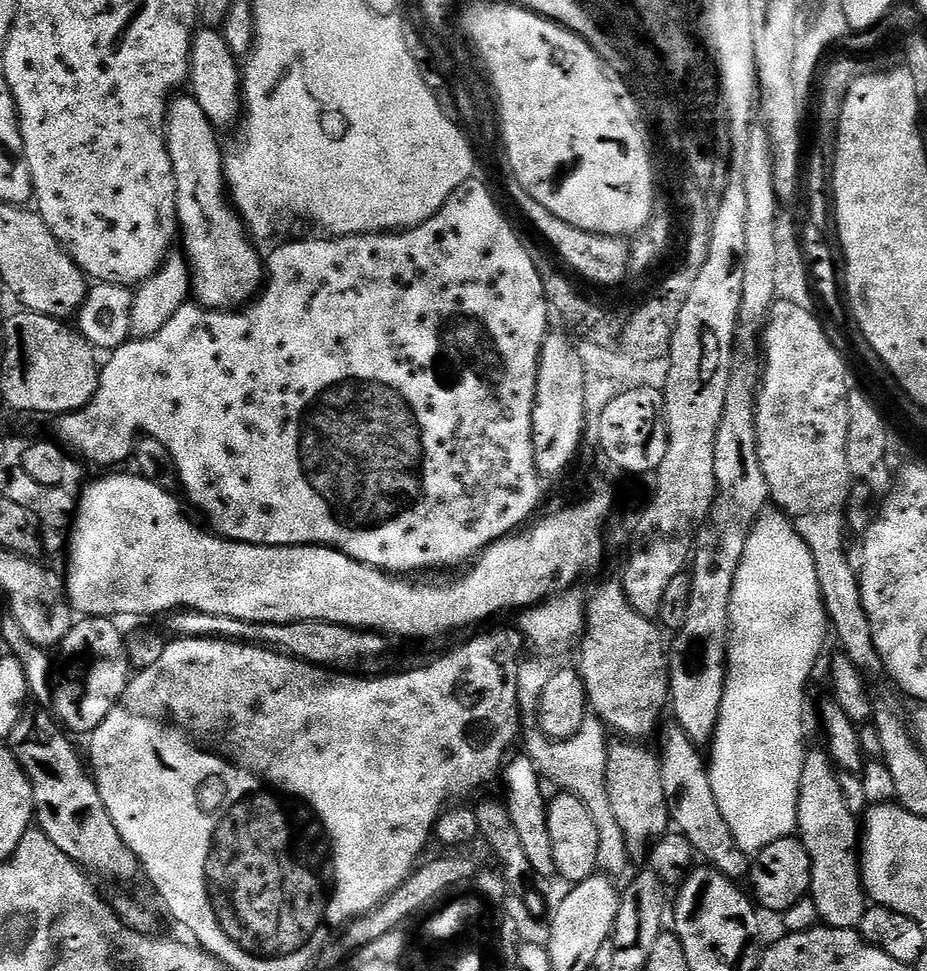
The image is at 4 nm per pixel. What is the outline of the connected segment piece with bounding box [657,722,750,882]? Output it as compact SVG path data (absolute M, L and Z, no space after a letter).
M674 722L664 730L662 728L659 736L657 749L662 770L662 790L671 823L689 840L693 851L699 857L701 855L705 863L737 882L743 881L743 876L745 879L750 872L750 856L734 842L730 828L718 810L705 757L703 760L699 747L690 742Z

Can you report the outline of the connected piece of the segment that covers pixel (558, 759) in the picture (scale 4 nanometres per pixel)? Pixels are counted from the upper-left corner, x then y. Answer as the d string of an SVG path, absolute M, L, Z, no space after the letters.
M586 715L581 728L567 740L554 740L547 737L538 728L525 733L522 744L525 744L525 755L534 762L540 777L556 785L557 789L574 792L576 796L584 801L587 810L590 811L590 818L597 827L598 849L596 863L597 869L613 878L620 878L628 868L630 857L628 854L628 841L622 834L622 828L618 826L618 820L614 810L610 807L610 798L606 794L606 758L608 757L608 738L604 724L596 716Z

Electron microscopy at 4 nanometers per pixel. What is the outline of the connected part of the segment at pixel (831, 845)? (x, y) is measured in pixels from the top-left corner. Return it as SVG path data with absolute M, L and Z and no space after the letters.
M805 751L802 762L802 778L798 786L798 814L796 827L798 839L804 845L812 867L812 886L810 895L814 906L818 906L821 921L830 928L859 929L866 907L864 881L860 878L860 861L858 859L858 820L846 806L842 786L838 786L836 777L838 769L827 751Z

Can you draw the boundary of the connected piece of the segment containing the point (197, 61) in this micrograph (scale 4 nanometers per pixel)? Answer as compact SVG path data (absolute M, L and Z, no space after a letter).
M201 27L192 37L192 66L190 92L198 106L206 110L206 118L217 130L224 130L237 123L242 116L242 68L238 58L226 46L223 31Z

